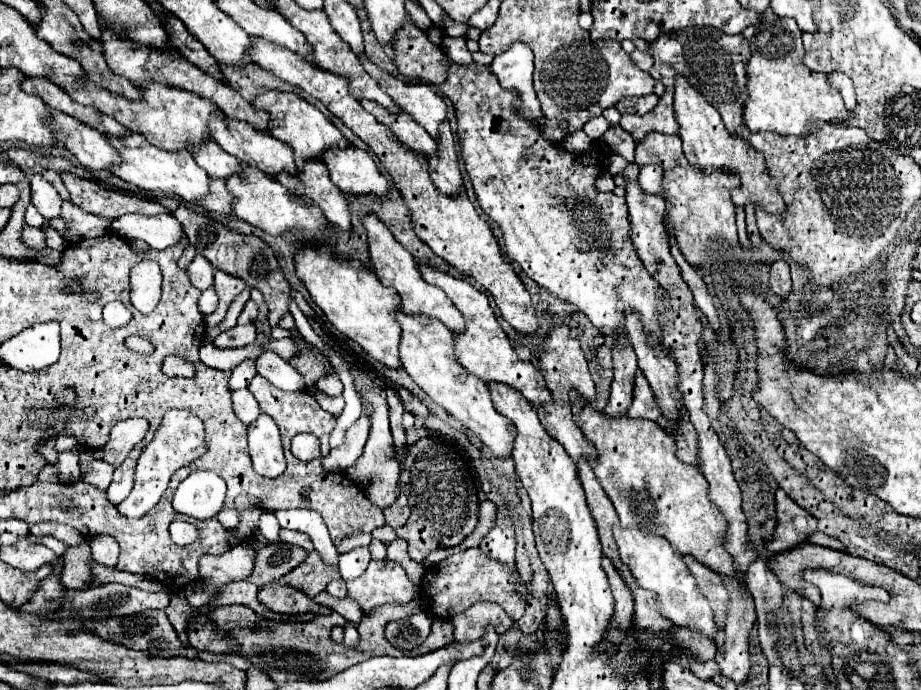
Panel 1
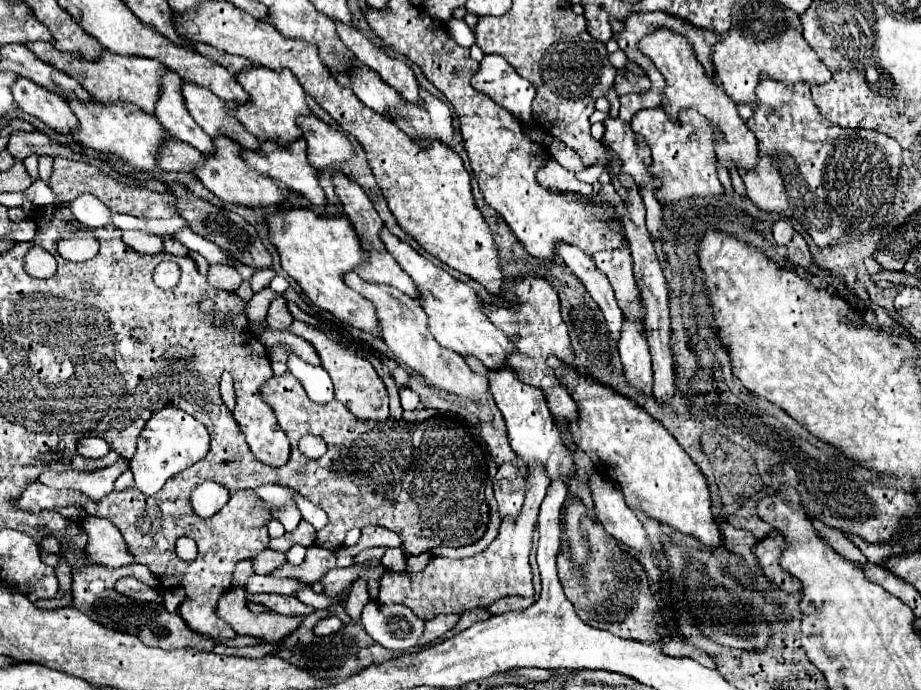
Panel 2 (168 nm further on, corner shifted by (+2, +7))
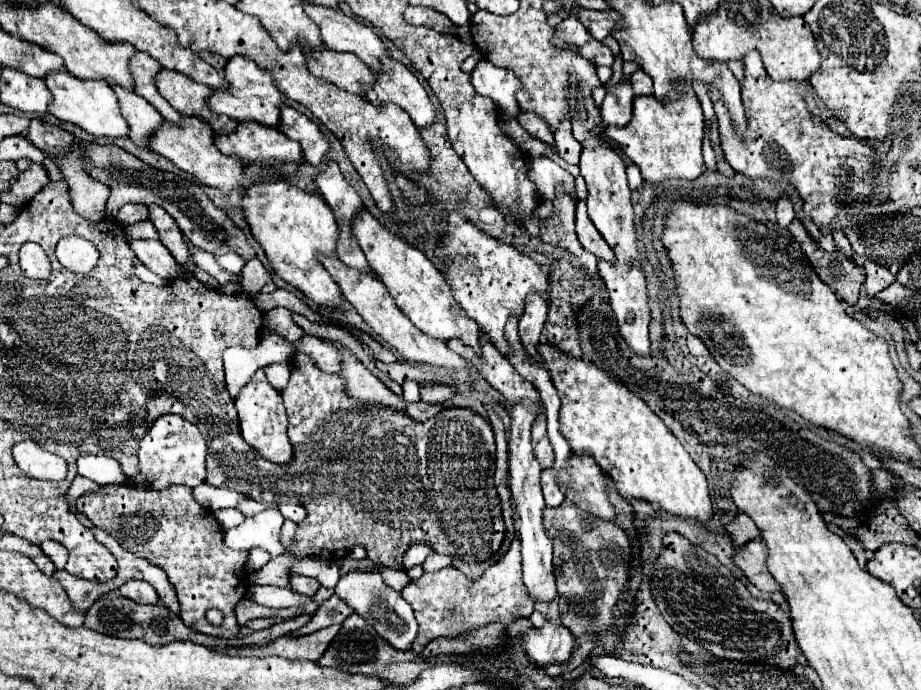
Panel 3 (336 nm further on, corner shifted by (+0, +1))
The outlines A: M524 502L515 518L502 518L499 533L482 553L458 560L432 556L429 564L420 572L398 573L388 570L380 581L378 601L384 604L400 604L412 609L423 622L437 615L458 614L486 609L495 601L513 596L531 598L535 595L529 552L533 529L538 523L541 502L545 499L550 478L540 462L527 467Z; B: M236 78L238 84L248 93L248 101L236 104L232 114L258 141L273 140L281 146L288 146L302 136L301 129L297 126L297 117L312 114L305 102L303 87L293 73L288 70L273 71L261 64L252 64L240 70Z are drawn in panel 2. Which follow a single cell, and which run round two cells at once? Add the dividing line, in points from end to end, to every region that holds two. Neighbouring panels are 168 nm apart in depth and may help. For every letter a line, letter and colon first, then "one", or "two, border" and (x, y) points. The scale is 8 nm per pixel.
A: one
B: one

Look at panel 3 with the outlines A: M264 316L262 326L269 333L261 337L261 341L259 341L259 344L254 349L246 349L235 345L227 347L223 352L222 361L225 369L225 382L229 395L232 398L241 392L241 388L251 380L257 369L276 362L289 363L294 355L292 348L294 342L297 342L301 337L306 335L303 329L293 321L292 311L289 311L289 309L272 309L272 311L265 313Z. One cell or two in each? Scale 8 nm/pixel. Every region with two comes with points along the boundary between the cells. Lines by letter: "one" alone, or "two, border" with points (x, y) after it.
A: two, border (269, 333), (278, 333), (292, 345)

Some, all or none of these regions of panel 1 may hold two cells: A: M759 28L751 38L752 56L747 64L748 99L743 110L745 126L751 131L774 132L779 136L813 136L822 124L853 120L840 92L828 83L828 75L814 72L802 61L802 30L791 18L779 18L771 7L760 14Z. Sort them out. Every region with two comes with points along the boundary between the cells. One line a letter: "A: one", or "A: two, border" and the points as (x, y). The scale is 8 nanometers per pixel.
A: one

